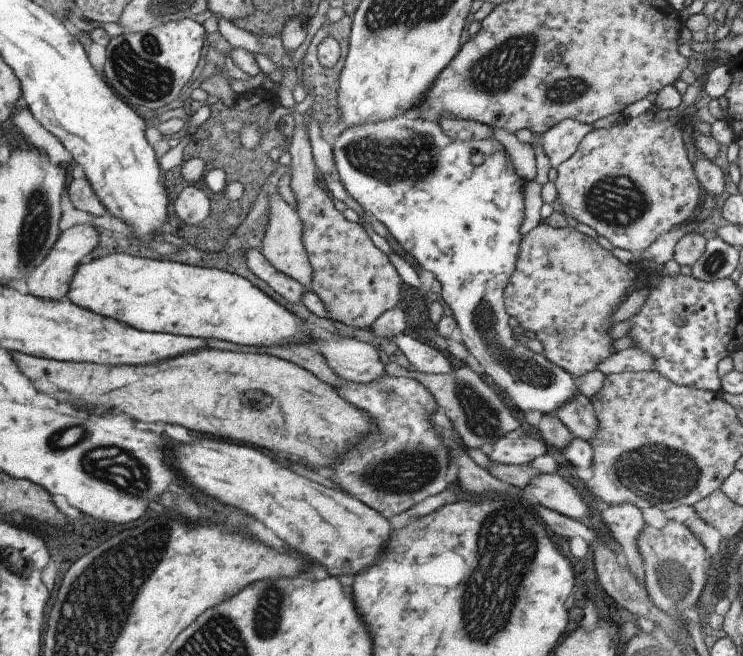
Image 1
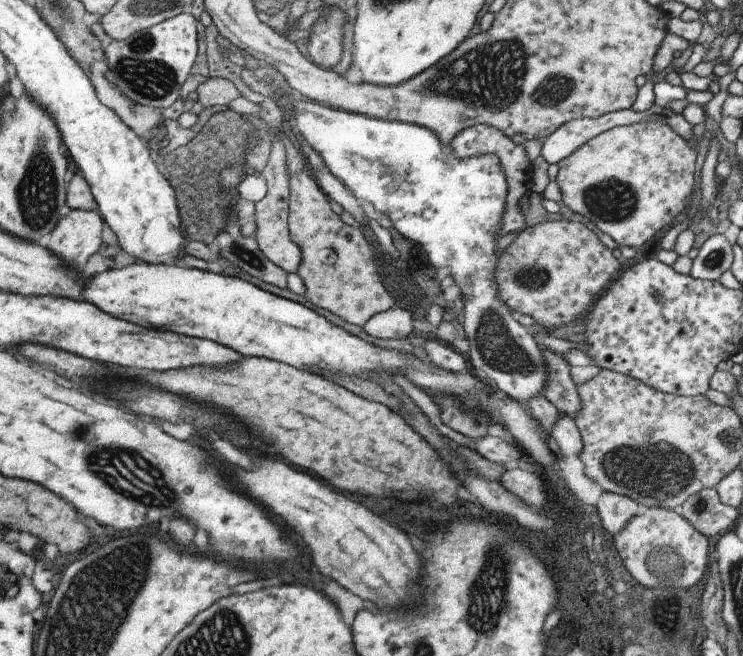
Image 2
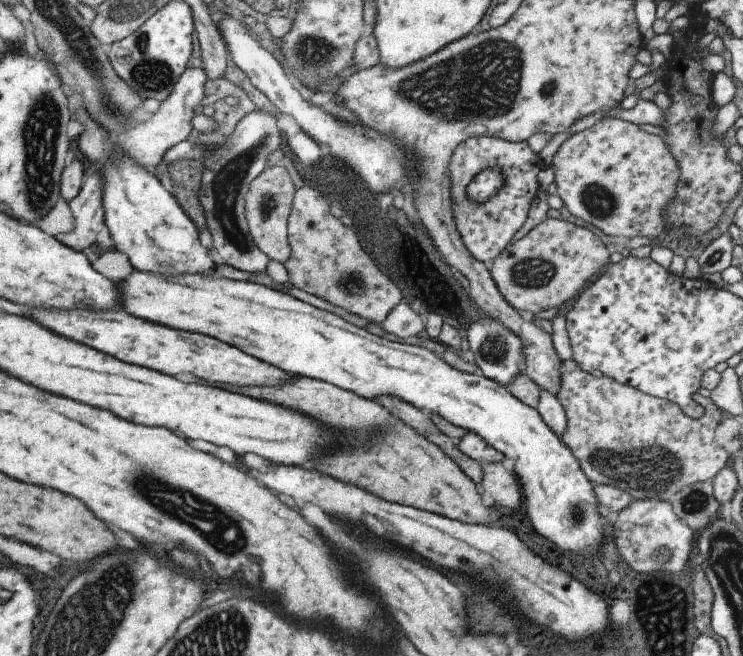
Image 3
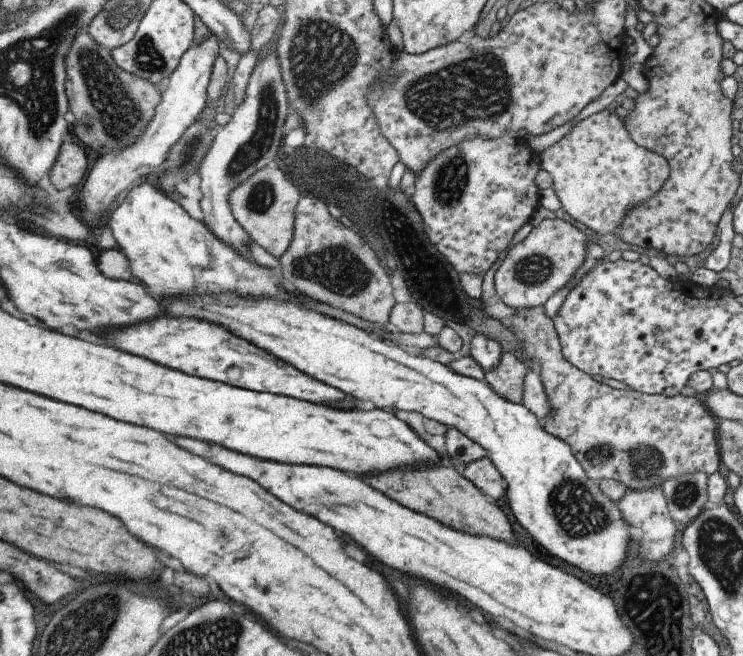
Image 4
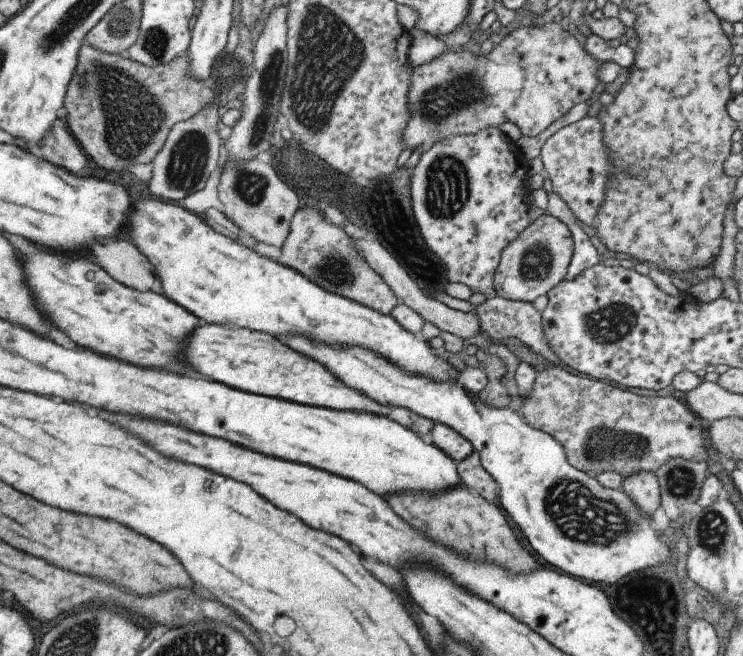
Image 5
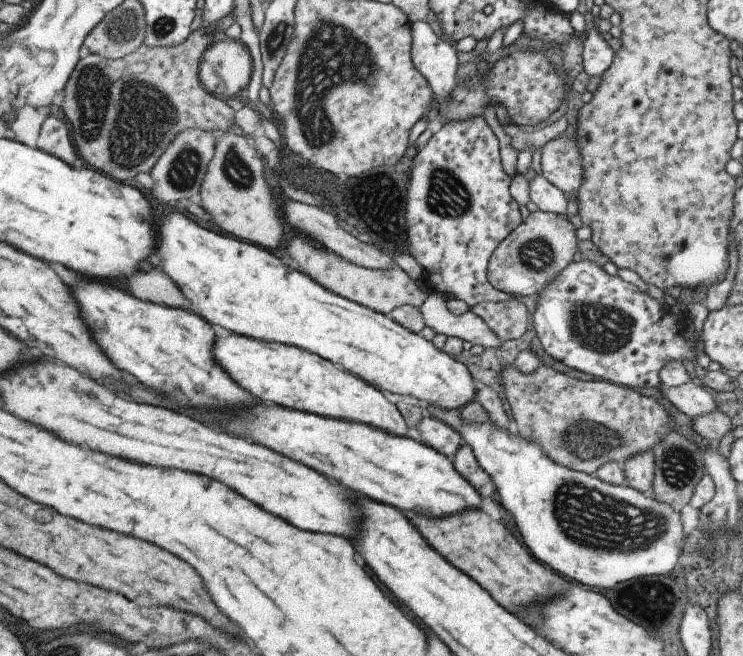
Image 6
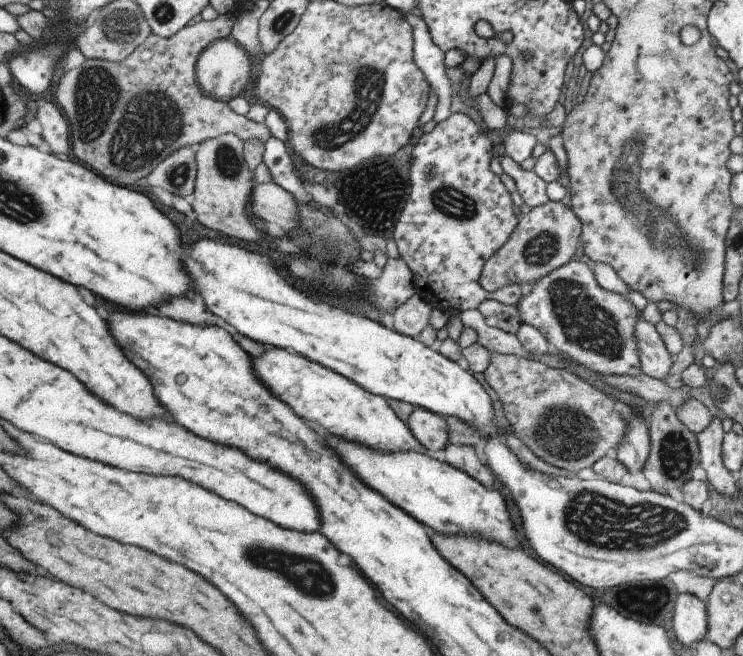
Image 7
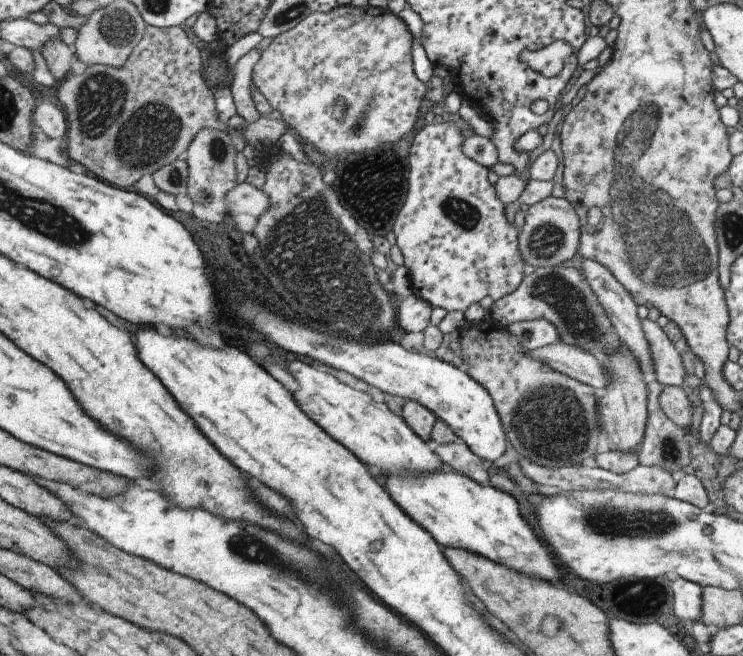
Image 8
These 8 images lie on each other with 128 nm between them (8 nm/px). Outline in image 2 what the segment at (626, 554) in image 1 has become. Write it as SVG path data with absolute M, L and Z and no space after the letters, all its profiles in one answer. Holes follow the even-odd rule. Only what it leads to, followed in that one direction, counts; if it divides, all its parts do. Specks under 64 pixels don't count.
M605 491L598 496L595 506L602 527L612 536L641 509L630 498Z

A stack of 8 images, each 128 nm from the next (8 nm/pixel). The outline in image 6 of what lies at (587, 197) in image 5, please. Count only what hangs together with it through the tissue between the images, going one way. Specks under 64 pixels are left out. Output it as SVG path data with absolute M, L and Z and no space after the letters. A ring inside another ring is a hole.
M562 132L557 138L542 146L539 160L542 175L563 194L572 196L576 202L574 196L582 179L576 137L566 138Z

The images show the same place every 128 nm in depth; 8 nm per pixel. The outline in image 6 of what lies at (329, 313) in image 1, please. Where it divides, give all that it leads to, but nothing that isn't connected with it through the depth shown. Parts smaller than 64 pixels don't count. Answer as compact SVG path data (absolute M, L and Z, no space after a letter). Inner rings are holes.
M298 233L287 234L286 238L289 240L287 254L289 254L289 258L297 262L301 272L305 272L305 275L325 290L376 313L387 315L391 309L403 305L421 306L429 292L418 281L409 278L397 265L389 265L385 270L364 269L337 257L322 245L315 244L308 237L303 237Z

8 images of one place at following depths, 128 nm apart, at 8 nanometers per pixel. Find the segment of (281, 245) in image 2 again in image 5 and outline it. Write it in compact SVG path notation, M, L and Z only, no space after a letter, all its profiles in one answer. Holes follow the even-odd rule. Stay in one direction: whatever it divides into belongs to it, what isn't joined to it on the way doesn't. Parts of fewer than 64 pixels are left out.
M256 157L225 161L220 172L216 172L218 181L215 190L219 202L218 210L240 232L247 232L257 242L279 248L286 239L299 200L295 192L275 175L273 166L274 164L259 161Z

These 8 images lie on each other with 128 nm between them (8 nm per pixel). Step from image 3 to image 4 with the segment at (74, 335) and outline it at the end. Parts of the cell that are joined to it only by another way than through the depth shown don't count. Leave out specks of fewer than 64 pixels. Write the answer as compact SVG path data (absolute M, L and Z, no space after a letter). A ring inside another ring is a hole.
M186 316L159 317L147 323L139 323L122 329L110 329L107 332L109 338L113 340L113 346L123 352L143 356L161 366L202 379L219 381L232 387L258 393L283 395L308 403L315 402L320 405L351 400L340 390L284 363L270 352L243 340L243 337L237 336L220 324L205 319Z

